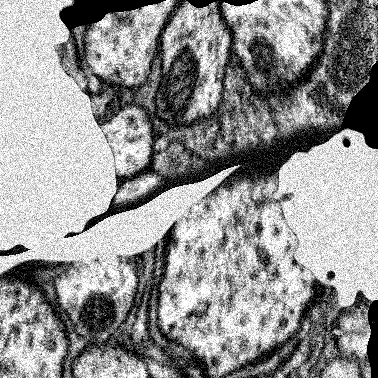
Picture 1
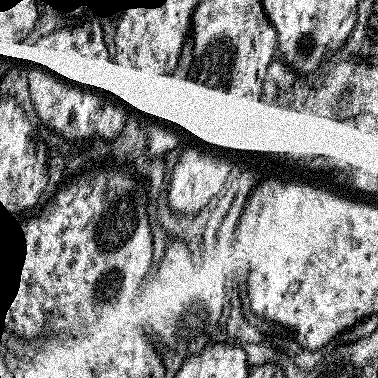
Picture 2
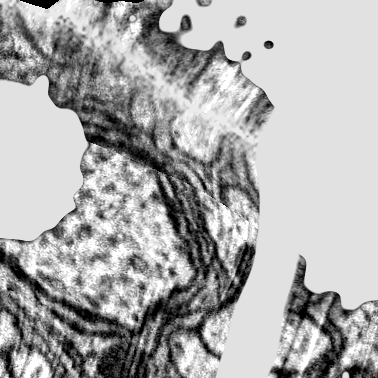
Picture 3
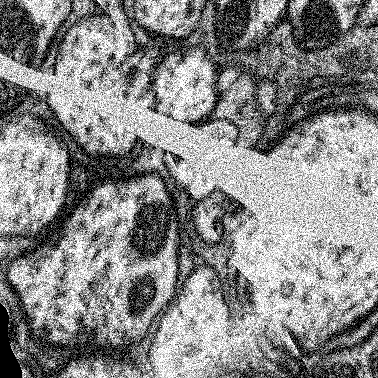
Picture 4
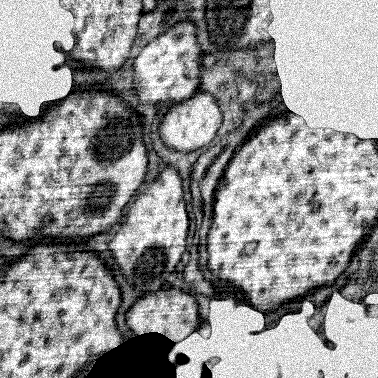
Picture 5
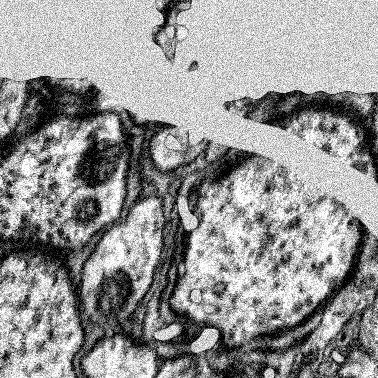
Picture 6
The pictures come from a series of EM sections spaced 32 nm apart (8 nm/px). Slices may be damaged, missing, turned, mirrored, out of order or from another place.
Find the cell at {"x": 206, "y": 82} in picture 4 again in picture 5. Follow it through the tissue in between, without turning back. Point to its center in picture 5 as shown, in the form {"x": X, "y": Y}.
{"x": 166, "y": 72}

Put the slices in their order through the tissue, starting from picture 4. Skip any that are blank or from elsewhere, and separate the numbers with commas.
4, 6, 3, 1, 2, 5

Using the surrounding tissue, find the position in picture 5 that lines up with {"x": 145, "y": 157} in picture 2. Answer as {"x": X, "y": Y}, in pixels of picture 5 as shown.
{"x": 140, "y": 97}

